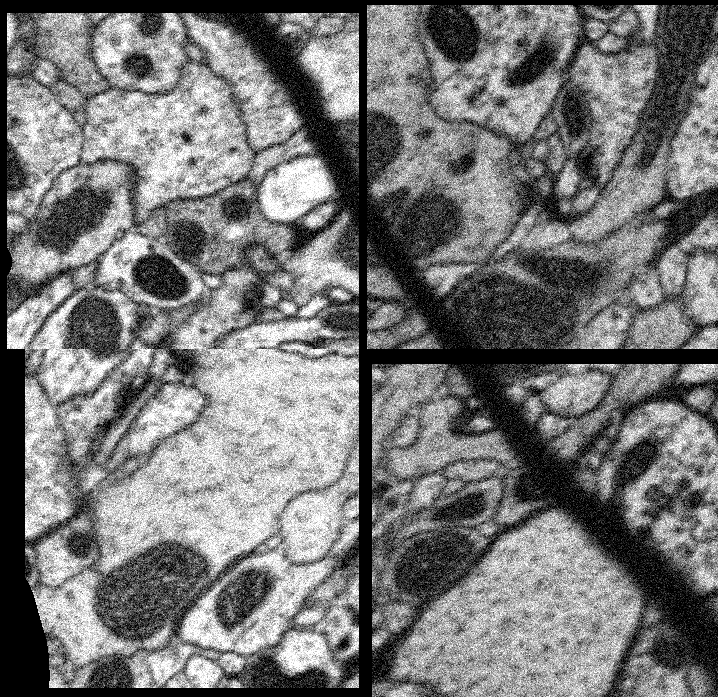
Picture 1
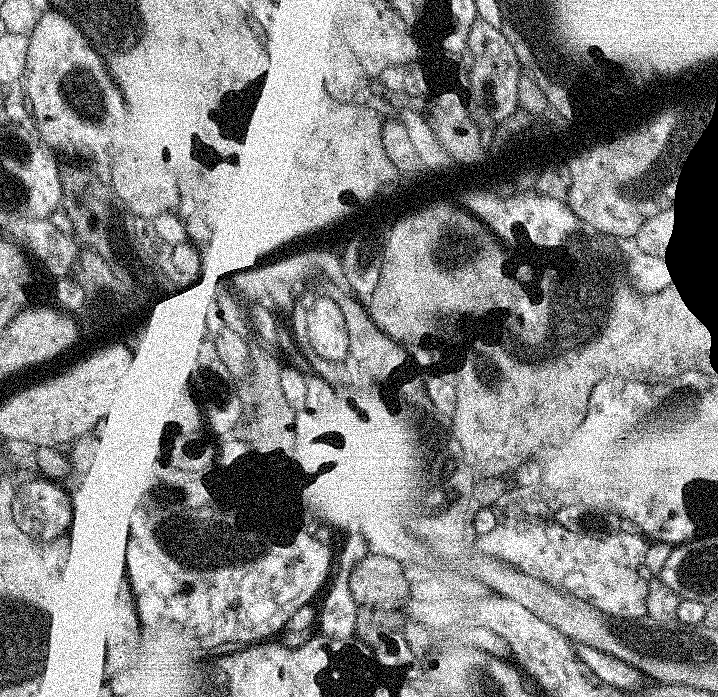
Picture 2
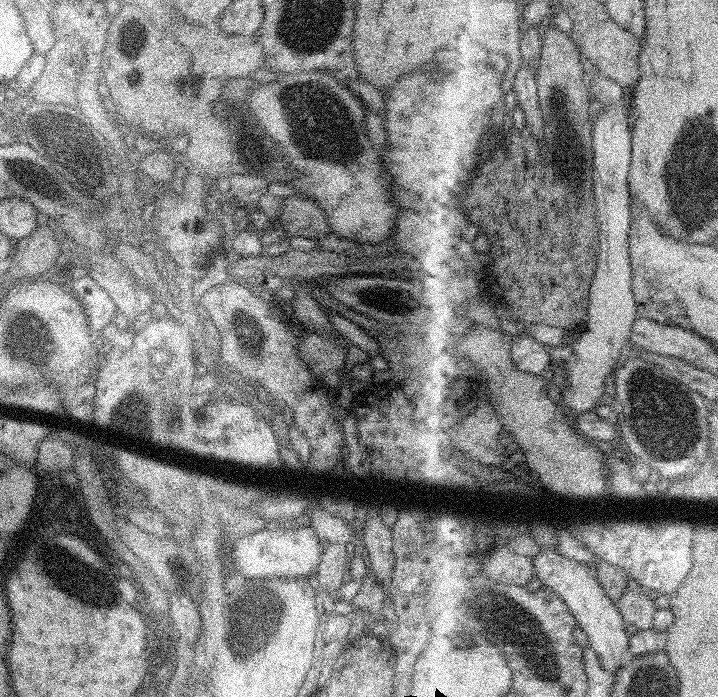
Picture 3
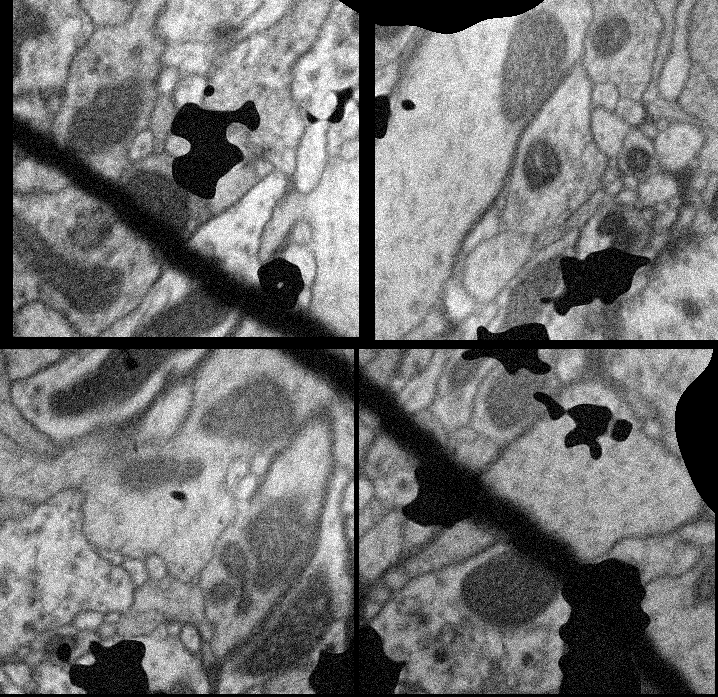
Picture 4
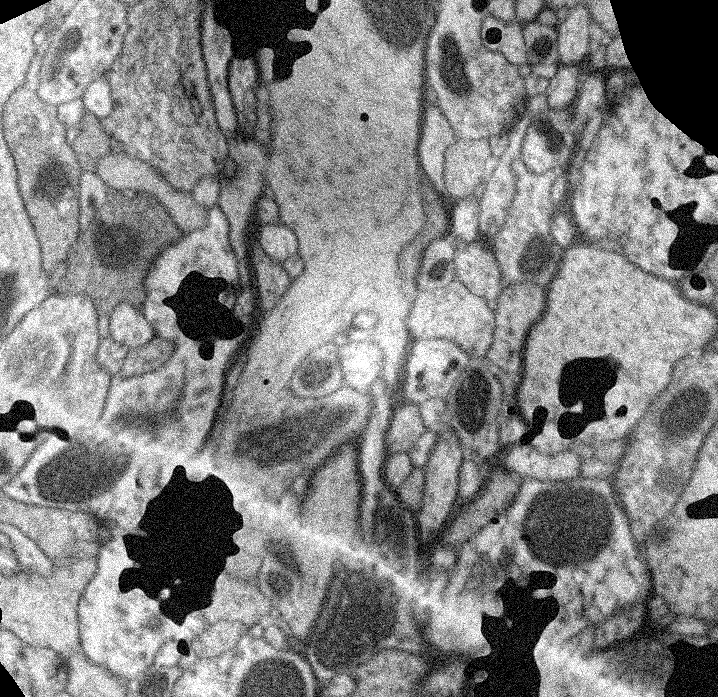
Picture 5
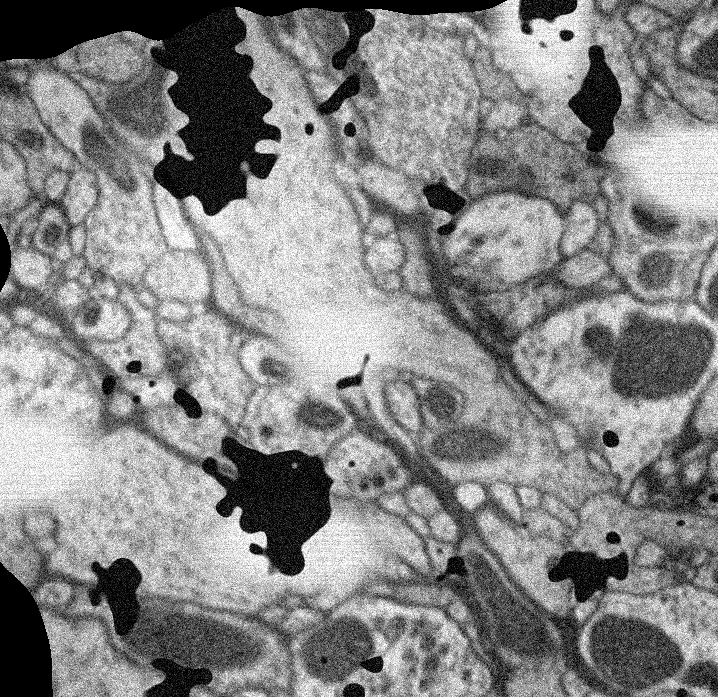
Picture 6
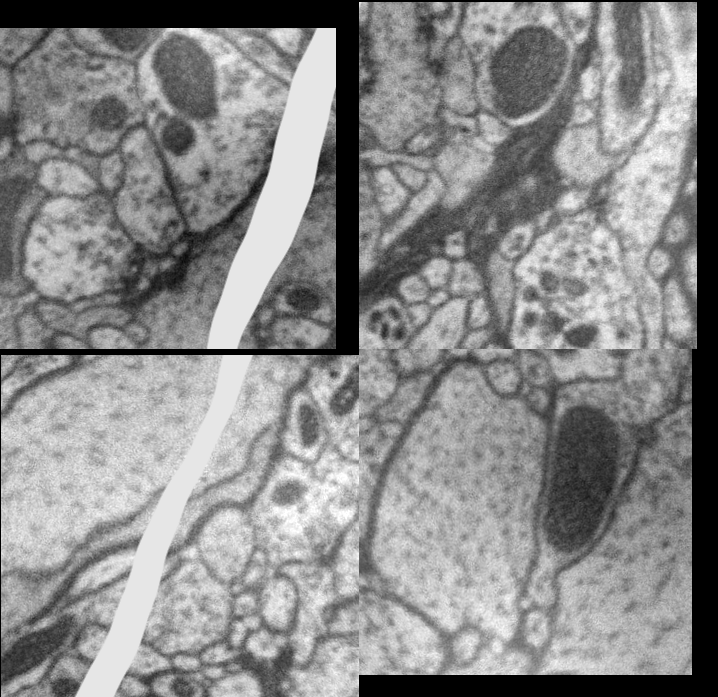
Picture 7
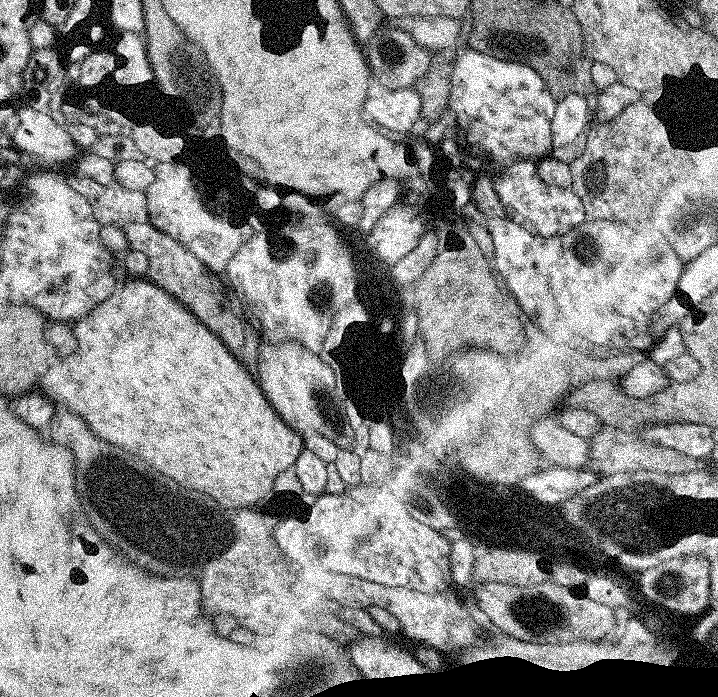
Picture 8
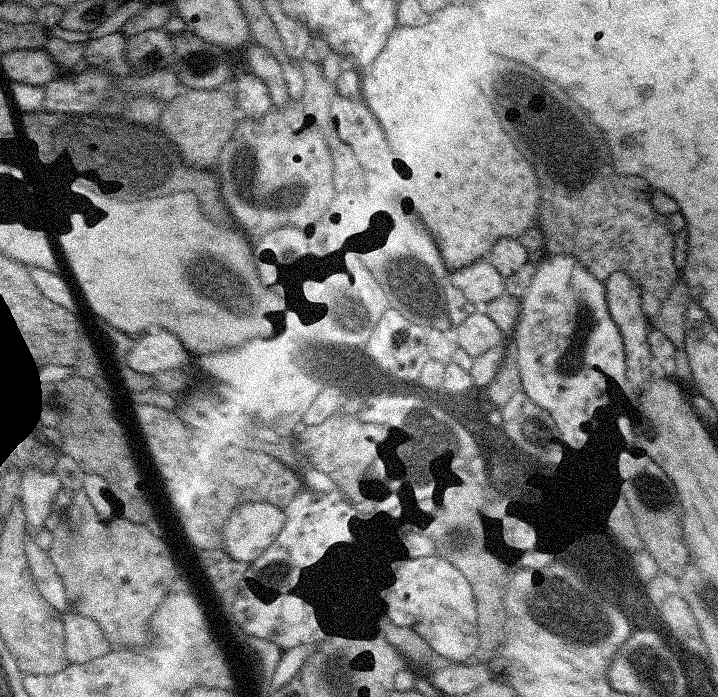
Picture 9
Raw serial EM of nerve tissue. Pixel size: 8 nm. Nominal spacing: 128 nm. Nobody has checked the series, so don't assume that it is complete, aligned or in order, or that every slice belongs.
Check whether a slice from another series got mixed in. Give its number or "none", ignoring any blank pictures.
3

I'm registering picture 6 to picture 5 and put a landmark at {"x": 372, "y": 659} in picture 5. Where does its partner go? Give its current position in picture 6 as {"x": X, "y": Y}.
{"x": 528, "y": 671}

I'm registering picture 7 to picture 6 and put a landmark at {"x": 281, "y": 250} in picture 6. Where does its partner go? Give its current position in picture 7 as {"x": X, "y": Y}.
{"x": 173, "y": 418}

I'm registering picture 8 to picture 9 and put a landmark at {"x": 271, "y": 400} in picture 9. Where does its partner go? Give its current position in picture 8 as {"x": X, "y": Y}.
{"x": 406, "y": 204}

